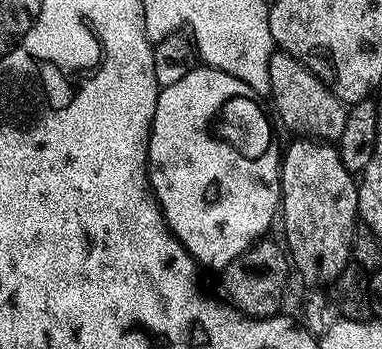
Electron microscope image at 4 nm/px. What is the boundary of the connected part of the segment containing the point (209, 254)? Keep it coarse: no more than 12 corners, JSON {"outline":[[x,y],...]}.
{"outline":[[219,69],[161,86],[150,192],[221,271],[282,204],[260,95]]}

